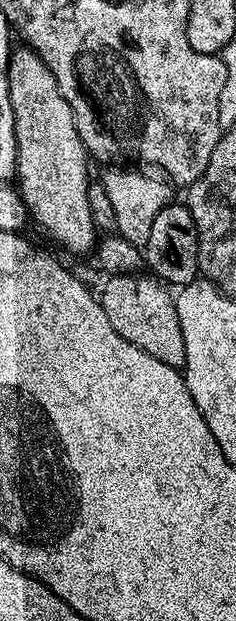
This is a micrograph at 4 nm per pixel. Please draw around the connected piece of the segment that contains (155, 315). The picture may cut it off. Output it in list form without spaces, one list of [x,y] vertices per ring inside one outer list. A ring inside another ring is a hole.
[[[148,273],[109,275],[104,281],[104,288],[98,291],[98,298],[115,331],[126,337],[130,345],[138,345],[142,353],[150,353],[150,357],[171,367],[183,368],[186,361],[186,341],[182,325],[178,321],[173,292],[161,280]]]

